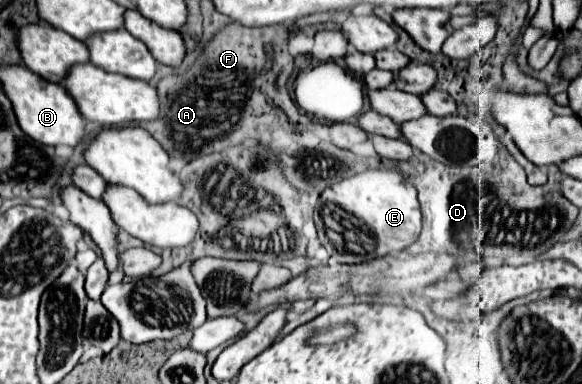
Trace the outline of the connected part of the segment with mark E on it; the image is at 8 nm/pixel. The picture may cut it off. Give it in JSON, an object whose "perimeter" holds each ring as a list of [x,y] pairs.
{"perimeter":[[[365,171],[347,179],[341,179],[337,185],[325,189],[319,197],[321,205],[333,201],[341,205],[345,213],[353,213],[373,237],[377,237],[377,257],[389,255],[391,251],[403,251],[413,245],[421,231],[421,209],[417,201],[415,187],[395,171]]]}

